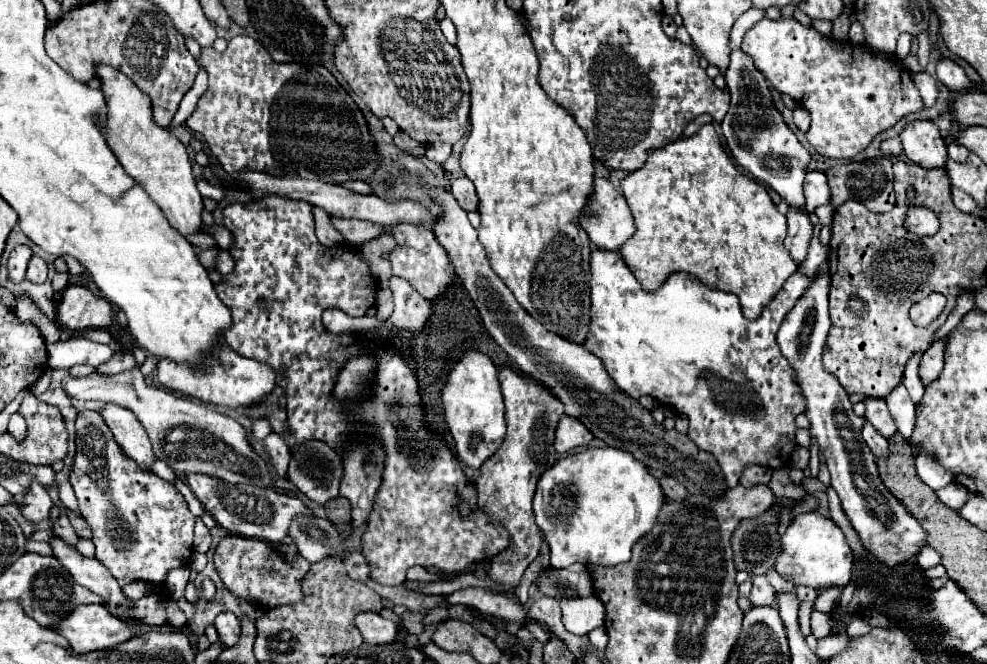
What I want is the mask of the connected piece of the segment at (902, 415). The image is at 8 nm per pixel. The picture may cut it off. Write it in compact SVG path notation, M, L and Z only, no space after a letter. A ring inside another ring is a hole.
M900 383L888 397L886 397L886 403L888 403L888 409L892 413L892 417L896 419L898 423L898 431L900 435L912 445L910 437L912 437L912 431L916 427L916 409L910 401L910 395L906 391L906 387Z

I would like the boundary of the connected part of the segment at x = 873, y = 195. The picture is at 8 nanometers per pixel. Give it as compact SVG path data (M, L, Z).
M886 157L880 159L866 159L862 163L844 163L844 165L834 165L828 169L828 185L832 193L832 205L838 207L850 199L858 199L862 205L866 205L874 213L886 213L894 207L894 191L892 191L892 161Z

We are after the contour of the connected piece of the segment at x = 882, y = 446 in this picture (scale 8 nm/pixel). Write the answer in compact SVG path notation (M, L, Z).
M870 423L864 425L864 429L862 429L862 437L864 437L866 445L870 447L870 451L874 453L876 459L888 455L888 441L886 441L886 439L884 439L884 437L882 437Z

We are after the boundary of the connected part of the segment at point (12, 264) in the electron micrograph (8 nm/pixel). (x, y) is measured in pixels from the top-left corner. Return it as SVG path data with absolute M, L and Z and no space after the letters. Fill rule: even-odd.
M20 245L20 247L16 247L10 253L10 259L8 259L8 279L12 283L24 281L24 275L26 275L26 267L28 267L30 257L32 257L32 249L26 247L26 245Z

